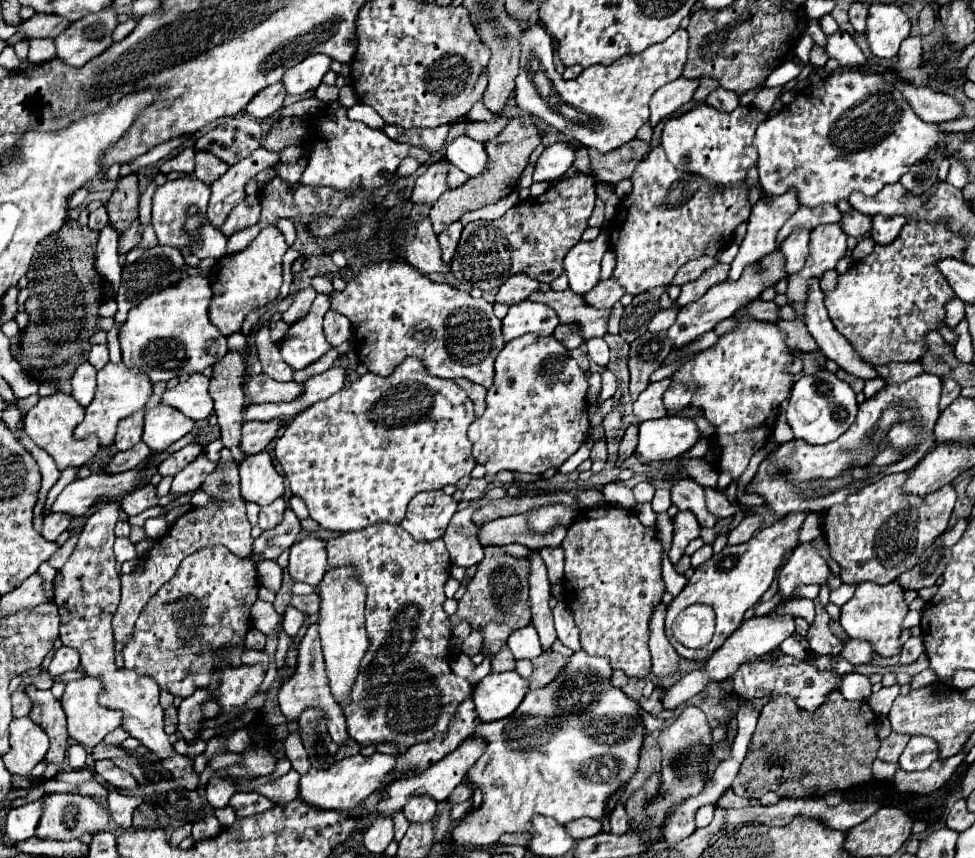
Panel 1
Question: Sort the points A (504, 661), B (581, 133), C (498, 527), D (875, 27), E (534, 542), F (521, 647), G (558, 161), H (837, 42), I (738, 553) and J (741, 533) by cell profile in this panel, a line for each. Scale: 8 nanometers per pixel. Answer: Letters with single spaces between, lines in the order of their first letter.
A
B
C E
D
F
G
H
I
J

